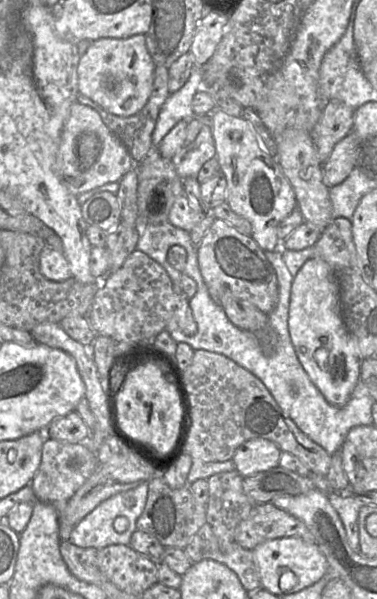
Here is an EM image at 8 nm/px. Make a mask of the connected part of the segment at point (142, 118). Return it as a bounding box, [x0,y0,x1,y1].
[78,65,170,163]

